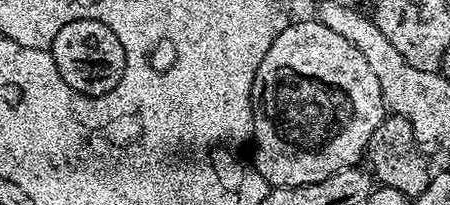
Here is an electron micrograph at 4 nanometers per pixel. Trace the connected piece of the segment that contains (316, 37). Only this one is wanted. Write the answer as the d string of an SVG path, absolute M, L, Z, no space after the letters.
M309 18L309 20L300 20L297 24L295 21L289 23L288 28L282 30L282 34L278 34L278 38L274 38L274 42L270 46L270 50L266 50L266 58L262 58L262 66L258 66L258 74L254 78L250 159L256 166L256 172L262 174L264 181L274 188L297 188L314 182L322 182L322 178L330 178L330 174L338 174L338 170L355 168L365 159L370 138L374 134L374 130L383 122L385 115L386 105L382 98L382 86L378 86L378 78L375 76L374 70L370 70L366 58L362 58L362 54L358 54L358 50L354 46L350 46L350 42L346 42L346 38L342 38L342 34L334 34L334 30L330 30L319 20Z

